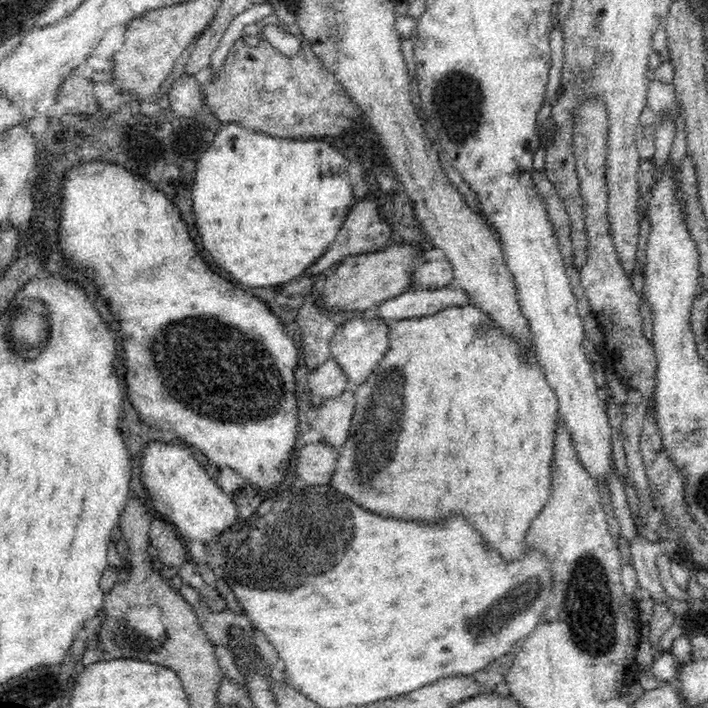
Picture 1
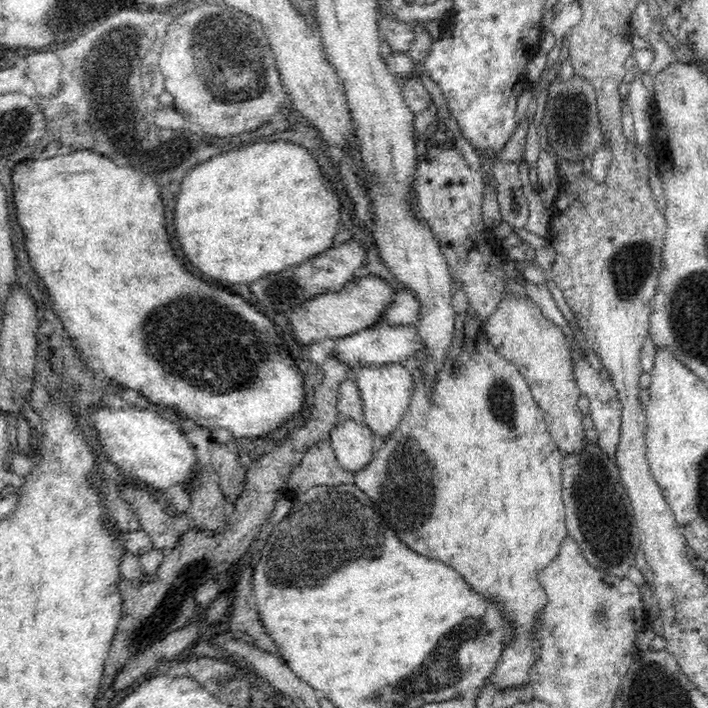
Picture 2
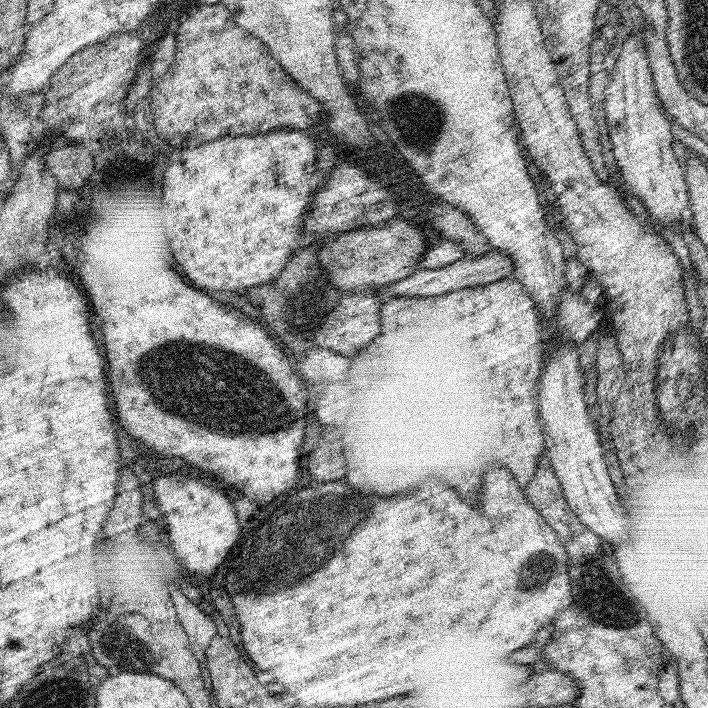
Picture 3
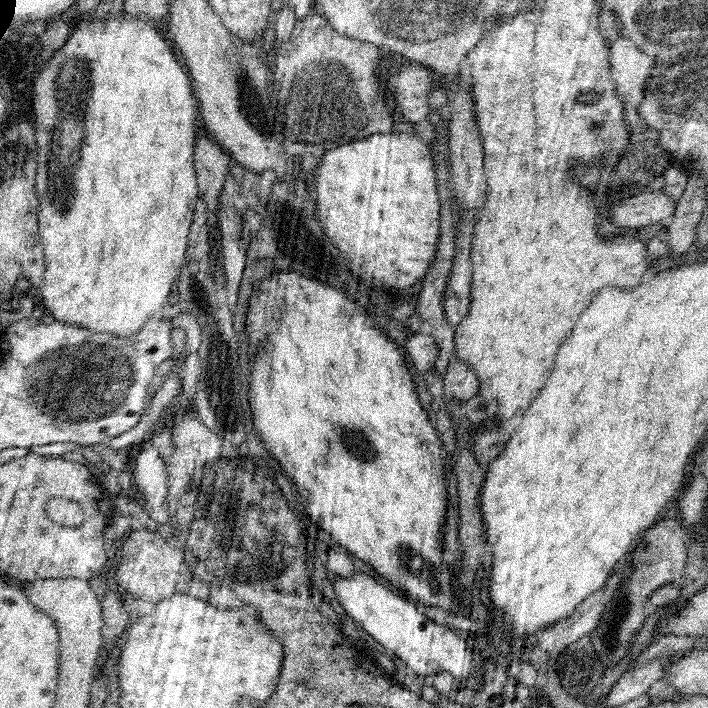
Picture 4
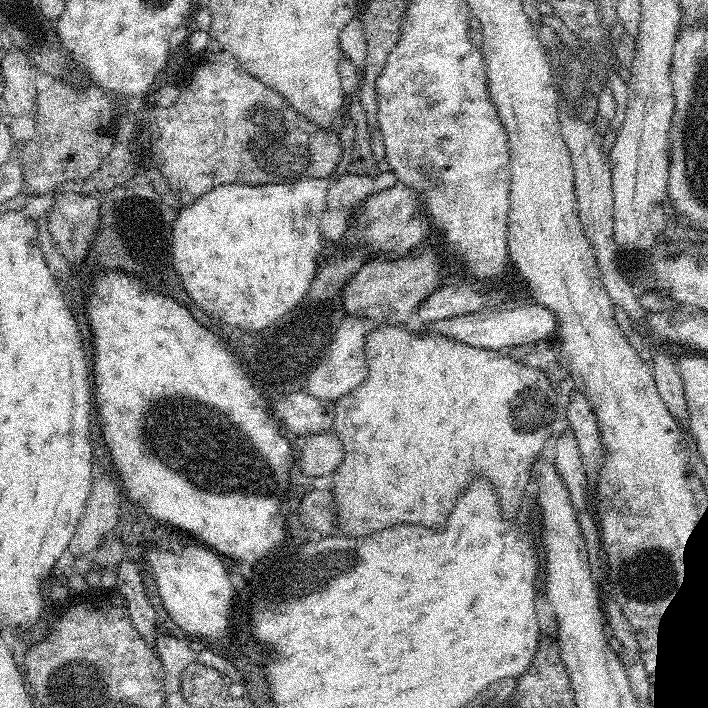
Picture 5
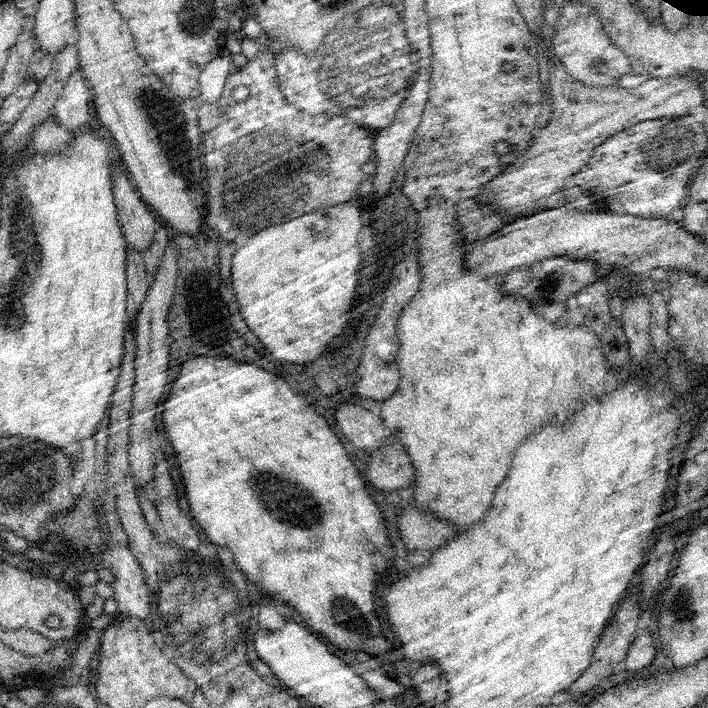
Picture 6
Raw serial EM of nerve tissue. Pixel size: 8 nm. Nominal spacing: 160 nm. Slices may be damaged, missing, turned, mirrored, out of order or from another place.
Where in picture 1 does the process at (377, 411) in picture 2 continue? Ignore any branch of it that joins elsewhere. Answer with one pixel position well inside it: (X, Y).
(360, 344)

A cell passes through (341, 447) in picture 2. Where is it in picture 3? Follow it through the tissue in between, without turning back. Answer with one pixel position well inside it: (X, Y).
(334, 406)

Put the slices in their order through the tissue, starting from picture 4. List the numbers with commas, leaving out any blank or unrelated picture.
4, 6, 5, 3, 1, 2

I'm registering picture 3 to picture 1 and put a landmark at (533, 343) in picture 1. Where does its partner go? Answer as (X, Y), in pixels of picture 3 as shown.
(526, 313)

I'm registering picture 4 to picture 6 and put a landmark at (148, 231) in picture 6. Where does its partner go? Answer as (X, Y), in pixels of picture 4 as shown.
(208, 138)

